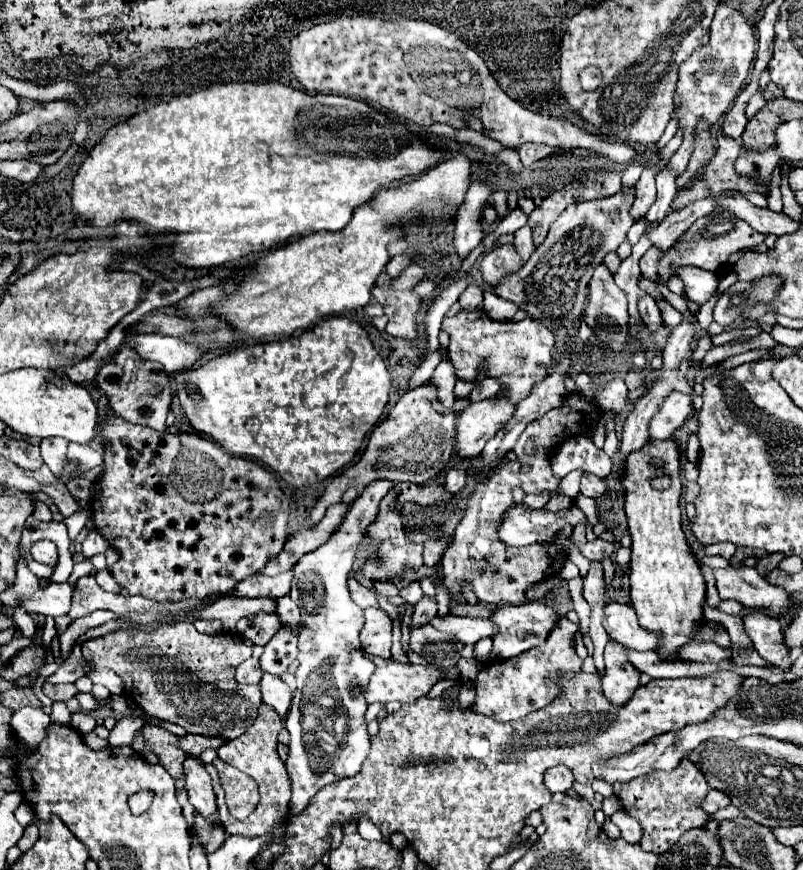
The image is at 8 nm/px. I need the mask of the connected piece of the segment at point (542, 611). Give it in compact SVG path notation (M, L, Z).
M525 602L519 606L509 606L509 604L495 606L495 610L491 614L491 622L495 622L499 626L499 636L493 638L493 652L491 652L493 658L505 660L505 658L519 656L525 650L541 646L547 640L549 632L553 628L557 628L559 620L561 620L561 616L543 602Z

